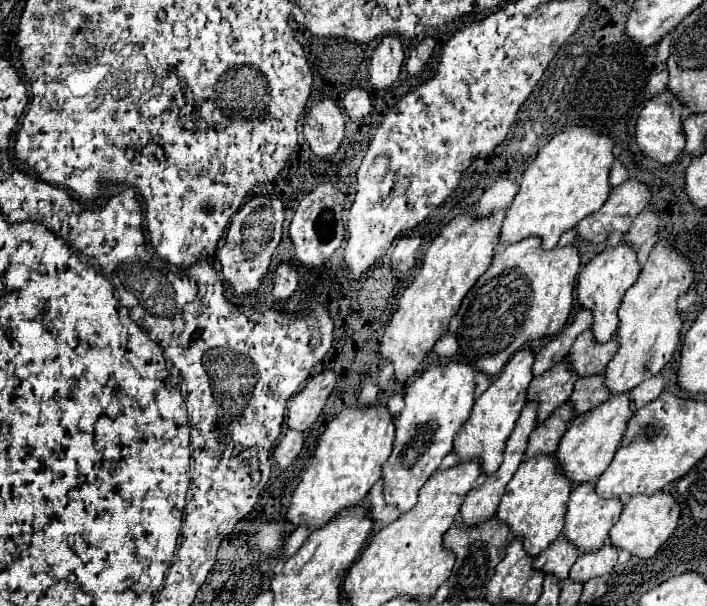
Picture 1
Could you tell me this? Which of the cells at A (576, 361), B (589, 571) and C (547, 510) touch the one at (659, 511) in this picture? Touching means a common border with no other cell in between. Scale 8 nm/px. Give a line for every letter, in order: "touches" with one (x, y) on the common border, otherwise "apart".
A: apart
B: touches (612, 545)
C: apart

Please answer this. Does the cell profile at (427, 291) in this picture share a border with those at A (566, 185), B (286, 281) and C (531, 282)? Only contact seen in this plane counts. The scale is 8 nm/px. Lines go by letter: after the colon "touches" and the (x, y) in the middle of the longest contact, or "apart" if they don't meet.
A: touches (501, 226)
B: apart
C: touches (474, 283)

